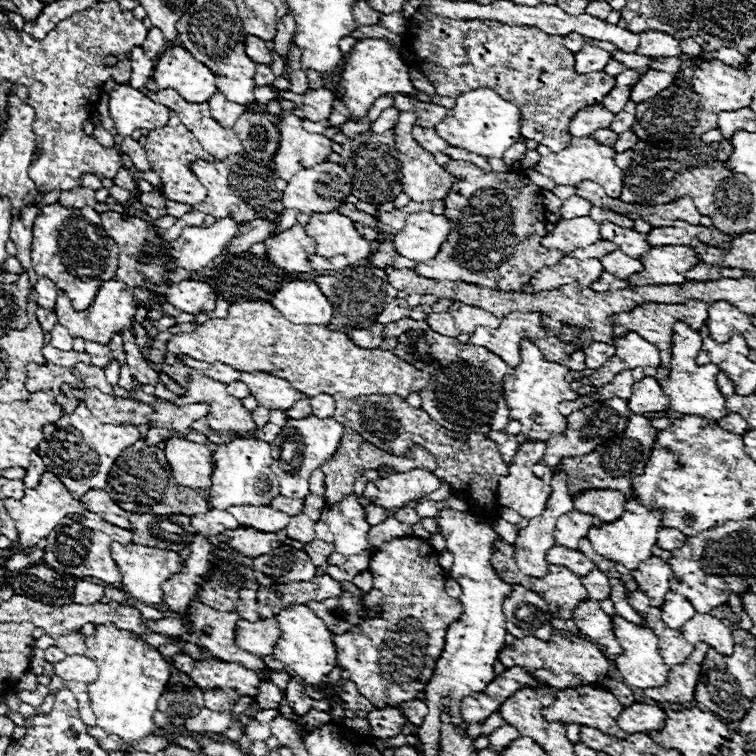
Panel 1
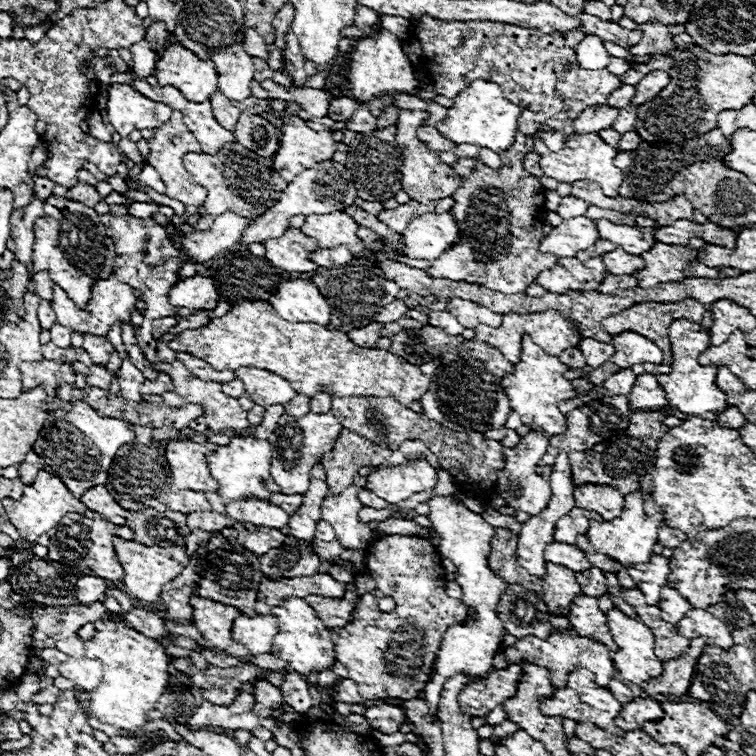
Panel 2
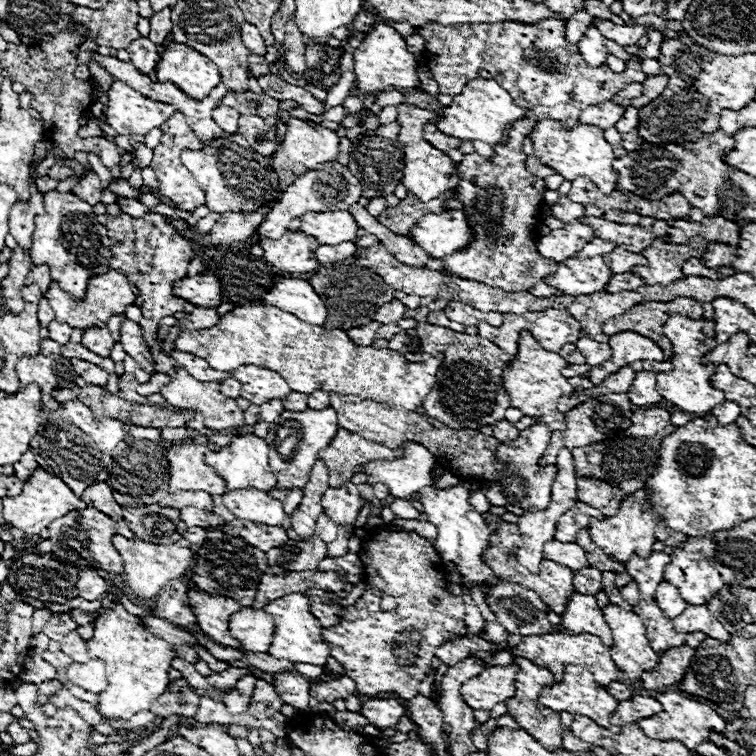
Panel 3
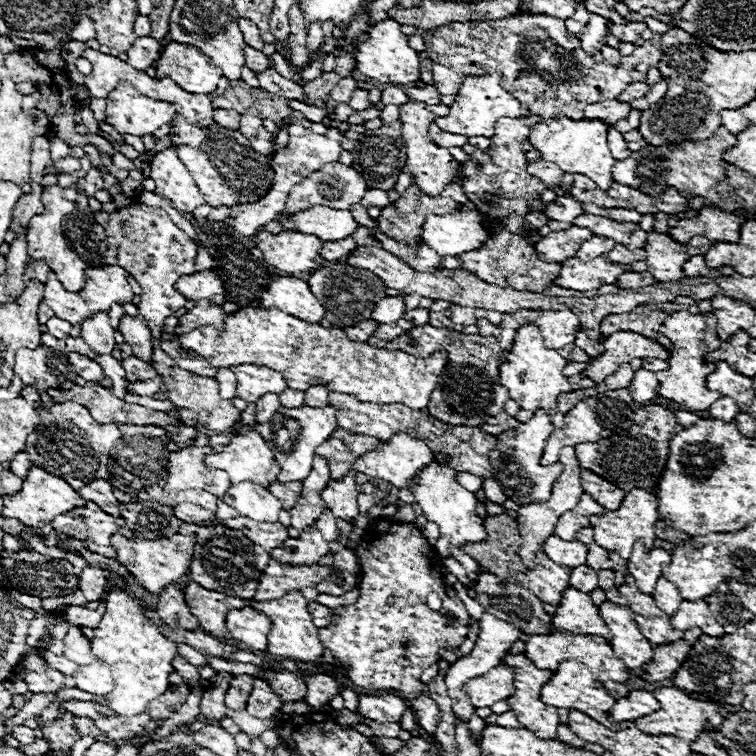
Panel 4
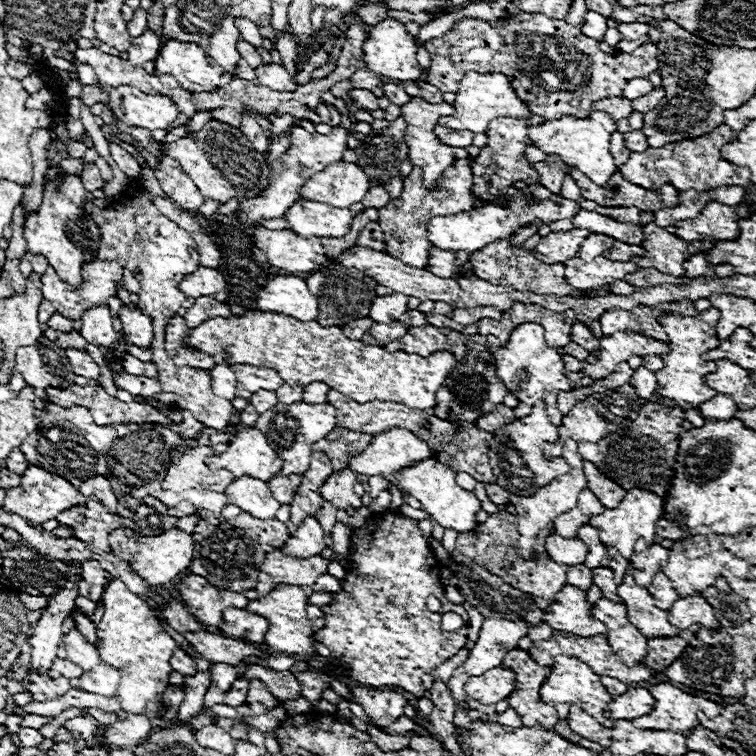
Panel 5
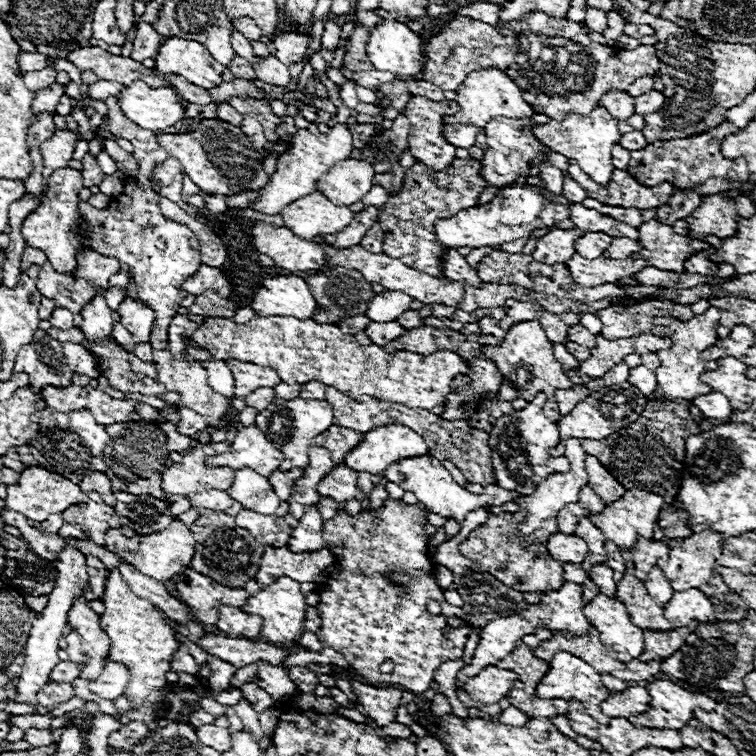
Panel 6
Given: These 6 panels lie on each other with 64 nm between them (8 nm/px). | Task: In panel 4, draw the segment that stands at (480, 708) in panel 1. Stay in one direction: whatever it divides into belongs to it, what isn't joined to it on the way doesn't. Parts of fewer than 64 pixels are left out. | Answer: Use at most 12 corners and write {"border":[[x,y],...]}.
{"border":[[500,664],[466,680],[474,708],[490,708],[516,692],[514,668]]}

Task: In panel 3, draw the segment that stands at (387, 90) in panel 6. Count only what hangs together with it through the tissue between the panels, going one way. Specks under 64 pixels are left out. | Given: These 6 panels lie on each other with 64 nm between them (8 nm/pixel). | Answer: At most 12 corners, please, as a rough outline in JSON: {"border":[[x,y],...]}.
{"border":[[380,92],[376,102],[380,106],[402,104],[402,92]]}

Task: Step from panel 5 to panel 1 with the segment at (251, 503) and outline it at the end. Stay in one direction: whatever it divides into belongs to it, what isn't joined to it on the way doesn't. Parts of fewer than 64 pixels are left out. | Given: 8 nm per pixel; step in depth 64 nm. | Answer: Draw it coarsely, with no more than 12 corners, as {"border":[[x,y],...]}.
{"border":[[232,506],[242,526],[280,532],[288,514],[270,506]]}

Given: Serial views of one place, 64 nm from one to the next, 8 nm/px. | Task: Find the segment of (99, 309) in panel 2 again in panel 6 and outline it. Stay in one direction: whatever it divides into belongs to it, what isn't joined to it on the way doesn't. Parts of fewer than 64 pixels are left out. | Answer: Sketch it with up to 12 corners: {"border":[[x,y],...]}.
{"border":[[92,248],[78,256],[76,276],[58,274],[48,262],[36,286],[56,308],[80,314],[98,288],[120,272],[114,258]]}

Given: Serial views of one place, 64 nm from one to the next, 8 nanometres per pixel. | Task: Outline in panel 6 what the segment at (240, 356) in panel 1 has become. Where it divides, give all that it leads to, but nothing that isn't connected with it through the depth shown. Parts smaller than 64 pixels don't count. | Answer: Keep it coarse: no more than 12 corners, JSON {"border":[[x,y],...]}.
{"border":[[206,318],[190,338],[214,360],[270,366],[352,398],[424,410],[468,370],[358,344],[334,324]]}

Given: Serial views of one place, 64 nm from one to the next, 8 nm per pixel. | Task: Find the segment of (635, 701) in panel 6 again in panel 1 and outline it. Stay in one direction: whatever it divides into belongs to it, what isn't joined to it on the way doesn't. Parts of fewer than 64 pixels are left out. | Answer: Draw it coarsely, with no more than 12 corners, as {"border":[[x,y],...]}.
{"border":[[634,702],[620,714],[618,726],[628,732],[658,732],[664,710]]}

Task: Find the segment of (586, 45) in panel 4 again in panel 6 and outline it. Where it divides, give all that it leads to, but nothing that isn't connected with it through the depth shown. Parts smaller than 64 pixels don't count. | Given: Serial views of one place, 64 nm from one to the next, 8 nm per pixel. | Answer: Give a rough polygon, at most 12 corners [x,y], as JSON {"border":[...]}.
{"border":[[588,8],[584,24],[588,30],[602,34],[606,14]]}

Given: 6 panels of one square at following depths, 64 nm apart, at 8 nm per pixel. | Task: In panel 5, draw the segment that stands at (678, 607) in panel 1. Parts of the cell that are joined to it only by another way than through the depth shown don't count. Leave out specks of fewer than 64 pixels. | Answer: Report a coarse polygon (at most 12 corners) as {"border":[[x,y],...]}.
{"border":[[662,572],[654,576],[648,592],[662,610],[680,598]]}

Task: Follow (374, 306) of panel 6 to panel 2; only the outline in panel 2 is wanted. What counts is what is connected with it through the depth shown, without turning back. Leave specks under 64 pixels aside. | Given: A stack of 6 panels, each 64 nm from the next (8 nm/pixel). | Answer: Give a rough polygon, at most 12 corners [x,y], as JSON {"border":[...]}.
{"border":[[394,300],[376,314],[376,322],[396,322],[406,316],[408,306]]}

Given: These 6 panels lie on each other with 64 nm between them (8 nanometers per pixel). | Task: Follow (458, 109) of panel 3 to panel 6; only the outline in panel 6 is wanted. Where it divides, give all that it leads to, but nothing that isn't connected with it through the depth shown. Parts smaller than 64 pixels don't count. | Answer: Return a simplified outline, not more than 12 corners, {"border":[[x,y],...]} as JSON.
{"border":[[498,68],[470,72],[460,110],[444,124],[484,128],[492,118],[530,118],[520,88]]}

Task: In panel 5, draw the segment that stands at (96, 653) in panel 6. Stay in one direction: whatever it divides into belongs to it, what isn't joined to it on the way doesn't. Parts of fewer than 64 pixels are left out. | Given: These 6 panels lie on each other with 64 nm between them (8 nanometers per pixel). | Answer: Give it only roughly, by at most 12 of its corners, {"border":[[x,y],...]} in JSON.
{"border":[[76,614],[76,628],[88,642],[98,642],[96,626]]}

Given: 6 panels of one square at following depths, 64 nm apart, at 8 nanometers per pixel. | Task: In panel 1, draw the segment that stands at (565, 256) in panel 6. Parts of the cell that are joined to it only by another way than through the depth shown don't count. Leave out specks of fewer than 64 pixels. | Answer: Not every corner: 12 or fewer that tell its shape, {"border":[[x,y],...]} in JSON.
{"border":[[590,216],[560,220],[544,236],[544,248],[570,254],[600,240]]}

